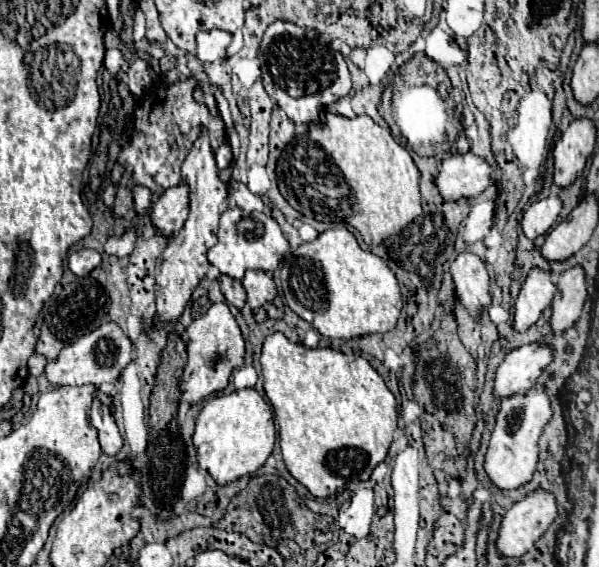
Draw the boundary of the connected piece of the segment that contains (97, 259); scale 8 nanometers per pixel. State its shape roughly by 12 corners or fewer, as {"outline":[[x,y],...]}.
{"outline":[[95,249],[71,253],[67,263],[75,275],[89,275],[101,265]]}

